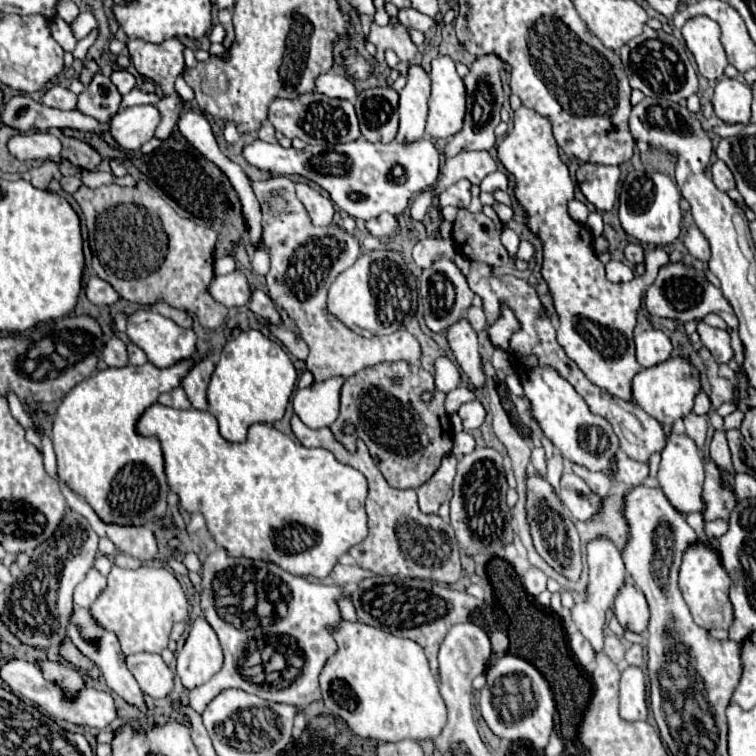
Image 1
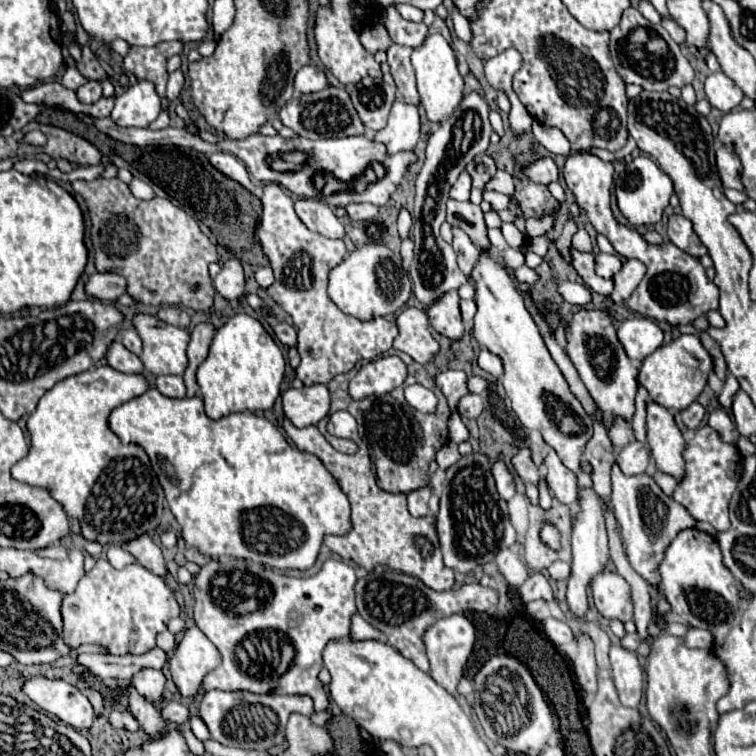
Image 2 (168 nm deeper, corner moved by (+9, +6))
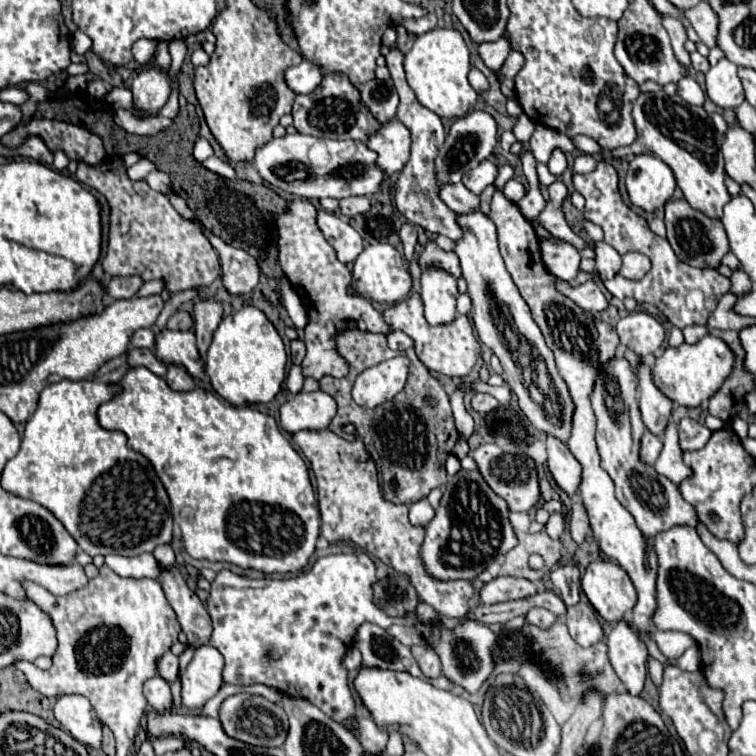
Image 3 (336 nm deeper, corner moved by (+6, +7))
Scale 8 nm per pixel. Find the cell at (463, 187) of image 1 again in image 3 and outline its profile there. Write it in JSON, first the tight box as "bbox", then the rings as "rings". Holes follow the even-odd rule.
{"bbox":[463,159,497,195],"rings":[[[485,159],[471,173],[467,173],[463,177],[463,183],[467,185],[467,189],[471,189],[475,195],[479,195],[487,185],[493,185],[495,179],[497,179],[497,165],[489,159]]]}

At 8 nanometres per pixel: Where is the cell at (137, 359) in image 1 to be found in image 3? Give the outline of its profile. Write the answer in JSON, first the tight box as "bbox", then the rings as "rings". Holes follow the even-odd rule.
{"bbox":[131,329,155,349],"rings":[[[139,329],[133,339],[131,339],[133,347],[147,347],[153,349],[155,347],[155,331],[153,329]]]}

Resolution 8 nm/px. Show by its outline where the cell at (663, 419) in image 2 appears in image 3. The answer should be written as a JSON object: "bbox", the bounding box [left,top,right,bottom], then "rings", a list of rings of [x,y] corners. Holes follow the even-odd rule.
{"bbox":[637,357,673,435],"rings":[[[641,357],[639,369],[637,369],[637,381],[639,381],[639,391],[641,391],[639,407],[641,407],[643,423],[647,425],[649,431],[661,435],[671,417],[673,401],[657,389],[657,385],[653,383],[653,377],[651,377],[651,367],[649,367],[649,363],[643,361],[643,357]]]}

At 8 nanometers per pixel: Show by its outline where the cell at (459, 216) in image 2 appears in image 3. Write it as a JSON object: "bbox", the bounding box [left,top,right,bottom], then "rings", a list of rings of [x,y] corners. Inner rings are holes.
{"bbox":[441,183,479,213],"rings":[[[463,183],[443,185],[441,201],[455,213],[467,213],[467,209],[475,209],[475,205],[479,205],[479,197],[473,195]]]}

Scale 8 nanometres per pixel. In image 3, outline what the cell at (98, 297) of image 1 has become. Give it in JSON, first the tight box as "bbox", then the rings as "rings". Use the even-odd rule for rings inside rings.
{"bbox":[105,275,143,299],"rings":[[[133,275],[133,277],[113,277],[105,287],[113,299],[129,299],[139,291],[141,285],[143,285],[143,279]]]}

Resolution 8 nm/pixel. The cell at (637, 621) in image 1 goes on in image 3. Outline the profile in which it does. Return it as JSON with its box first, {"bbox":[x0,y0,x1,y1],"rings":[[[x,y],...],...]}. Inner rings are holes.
{"bbox":[581,559,637,623],"rings":[[[597,559],[587,565],[581,575],[581,589],[595,611],[609,623],[621,621],[637,601],[637,593],[627,571],[607,559]]]}

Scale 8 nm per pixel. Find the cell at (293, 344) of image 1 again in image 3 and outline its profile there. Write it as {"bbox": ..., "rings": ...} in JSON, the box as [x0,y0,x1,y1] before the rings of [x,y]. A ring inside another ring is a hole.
{"bbox":[287,365,303,395],"rings":[[[293,365],[293,367],[289,369],[287,387],[289,387],[289,391],[291,391],[293,395],[301,391],[301,387],[303,387],[303,373],[301,373],[301,367],[299,367],[299,365]]]}

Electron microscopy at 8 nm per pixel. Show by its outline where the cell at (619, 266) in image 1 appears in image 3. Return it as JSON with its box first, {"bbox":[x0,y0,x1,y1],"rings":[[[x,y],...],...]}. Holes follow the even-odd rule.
{"bbox":[595,241,621,279],"rings":[[[605,241],[595,243],[595,247],[597,247],[595,249],[595,253],[597,253],[595,269],[597,269],[599,277],[601,279],[613,279],[621,269],[621,255],[613,247],[609,247]]]}

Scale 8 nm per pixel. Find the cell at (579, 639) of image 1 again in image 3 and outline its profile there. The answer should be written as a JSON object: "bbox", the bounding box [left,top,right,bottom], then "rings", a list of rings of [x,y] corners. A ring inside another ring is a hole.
{"bbox":[527,607,555,629],"rings":[[[533,607],[533,609],[529,609],[529,613],[527,613],[527,621],[529,621],[531,625],[537,625],[537,627],[547,629],[547,627],[551,627],[551,625],[555,623],[555,615],[553,615],[551,611],[543,609],[543,607]]]}

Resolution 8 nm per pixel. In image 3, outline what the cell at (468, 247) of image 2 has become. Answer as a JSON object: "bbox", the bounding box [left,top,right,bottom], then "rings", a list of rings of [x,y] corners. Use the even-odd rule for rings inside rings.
{"bbox":[385,47,459,241],"rings":[[[393,47],[385,55],[385,59],[387,59],[387,67],[391,71],[391,79],[395,81],[395,87],[397,87],[399,99],[401,99],[395,117],[411,133],[411,159],[407,161],[407,165],[403,167],[401,175],[395,183],[395,207],[409,223],[419,225],[433,235],[445,235],[445,237],[457,241],[459,239],[459,225],[455,225],[455,213],[451,213],[451,209],[447,209],[447,205],[443,205],[443,201],[439,199],[439,187],[435,181],[435,157],[445,143],[443,123],[435,113],[431,113],[429,109],[423,109],[419,105],[419,101],[415,101],[415,93],[411,93],[411,87],[405,81],[403,53],[397,47]]]}

